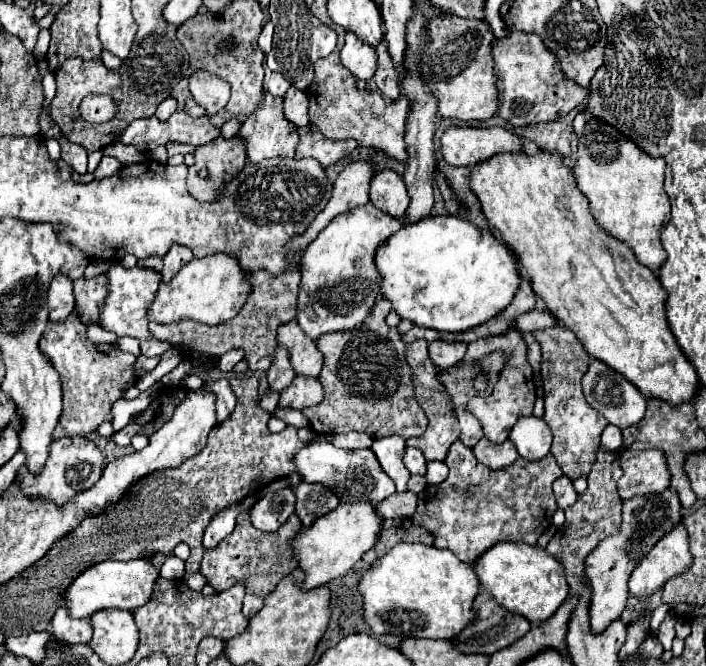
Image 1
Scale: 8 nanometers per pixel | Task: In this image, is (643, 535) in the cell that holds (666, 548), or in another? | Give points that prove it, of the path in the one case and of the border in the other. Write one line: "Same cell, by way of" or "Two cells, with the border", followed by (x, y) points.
Two cells, with the border (632, 574), (635, 567), (642, 562), (645, 555), (648, 555), (648, 552), (659, 542), (659, 539), (662, 539), (671, 529), (674, 529), (682, 522)

